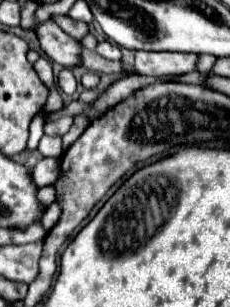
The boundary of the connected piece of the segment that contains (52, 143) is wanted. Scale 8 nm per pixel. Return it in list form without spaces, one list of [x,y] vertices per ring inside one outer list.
[[[44,135],[44,137],[40,139],[38,151],[40,151],[44,157],[60,157],[60,155],[62,155],[62,139],[60,139],[60,137],[48,137],[48,135]]]

